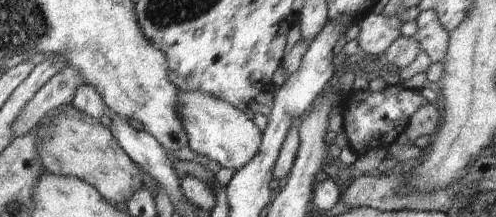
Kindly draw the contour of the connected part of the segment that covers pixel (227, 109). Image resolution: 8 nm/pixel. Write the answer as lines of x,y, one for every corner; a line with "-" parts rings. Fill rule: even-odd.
181,91
177,99
177,115
187,135
187,145
199,158
214,159
221,167
239,170
259,150
262,133
242,110
203,91

